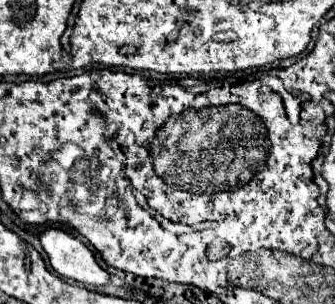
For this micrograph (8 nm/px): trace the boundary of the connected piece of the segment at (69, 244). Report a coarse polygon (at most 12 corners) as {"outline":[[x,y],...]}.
{"outline":[[46,229],[40,243],[58,275],[104,287],[110,273],[92,251],[62,229]]}

